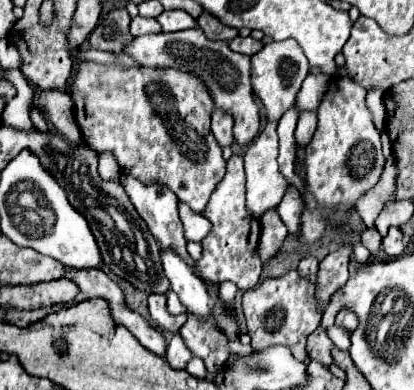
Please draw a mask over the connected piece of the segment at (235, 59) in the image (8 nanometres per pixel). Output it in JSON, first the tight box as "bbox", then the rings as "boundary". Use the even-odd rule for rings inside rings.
{"bbox":[124,28,260,146],"boundary":[[[190,28],[180,32],[160,32],[154,36],[140,36],[134,38],[130,48],[124,48],[126,54],[136,58],[140,66],[146,68],[178,68],[182,72],[190,72],[198,76],[210,96],[216,108],[228,110],[234,116],[234,138],[238,144],[248,146],[260,132],[260,108],[256,104],[252,84],[250,84],[250,56],[232,52],[228,42],[214,42],[208,40],[202,28]]]}

